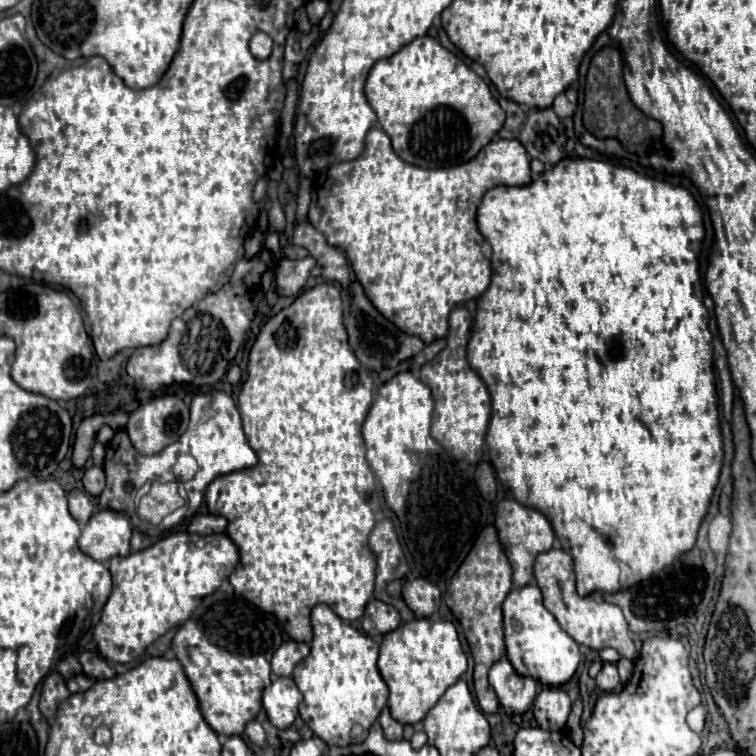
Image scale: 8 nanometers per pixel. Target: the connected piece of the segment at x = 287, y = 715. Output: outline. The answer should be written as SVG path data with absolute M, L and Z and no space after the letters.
M291 676L275 678L263 692L263 706L271 724L277 728L289 728L297 718L297 708L303 700L303 694L295 686Z

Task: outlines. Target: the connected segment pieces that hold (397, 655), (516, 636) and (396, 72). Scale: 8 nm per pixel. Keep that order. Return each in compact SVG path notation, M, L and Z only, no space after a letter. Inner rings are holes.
M415 618L395 632L387 632L379 652L379 672L389 686L389 710L399 724L417 724L435 702L467 670L467 656L461 648L457 630L447 620Z
M535 584L513 588L503 602L503 626L505 626L505 646L507 658L521 676L531 676L547 686L567 684L579 662L579 644L557 624L555 616L543 606L541 590Z
M431 36L415 38L391 58L375 62L365 82L365 96L375 110L379 124L391 138L397 156L421 168L457 166L475 158L477 152L491 142L491 138L501 130L505 122L505 112L493 98L485 80Z

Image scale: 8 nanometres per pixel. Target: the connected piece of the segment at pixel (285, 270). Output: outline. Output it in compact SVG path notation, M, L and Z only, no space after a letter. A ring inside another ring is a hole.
M307 256L303 260L279 260L275 278L277 292L281 296L297 296L315 264L317 260L313 256Z

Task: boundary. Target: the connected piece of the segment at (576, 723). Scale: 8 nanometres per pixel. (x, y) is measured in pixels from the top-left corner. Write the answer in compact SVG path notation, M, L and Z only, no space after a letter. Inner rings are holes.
M581 700L575 702L573 710L571 710L571 716L567 720L567 730L569 730L569 738L575 746L581 746L583 744L583 728L581 728L581 714L583 714L583 704Z

